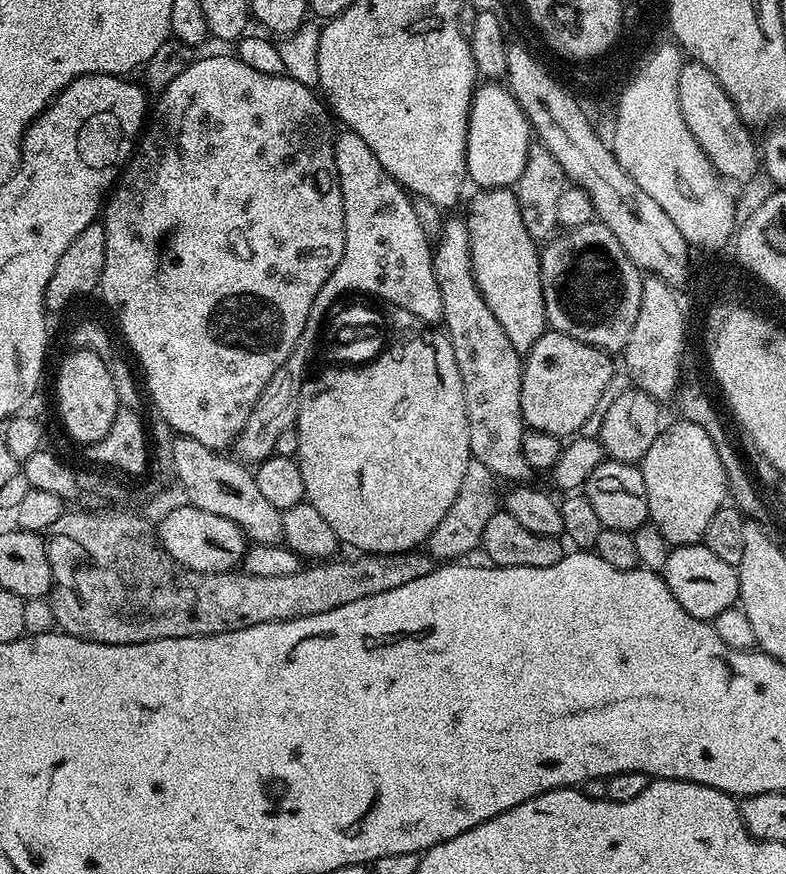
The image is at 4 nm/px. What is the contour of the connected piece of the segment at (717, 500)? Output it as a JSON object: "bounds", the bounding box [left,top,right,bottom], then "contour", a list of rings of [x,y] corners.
{"bounds":[638,422,728,545],"contour":[[[687,422],[672,424],[661,431],[660,436],[646,450],[638,467],[646,482],[646,498],[651,523],[655,524],[669,545],[698,544],[703,541],[710,518],[725,507],[728,496],[728,476],[710,442],[710,434],[702,426]]]}

